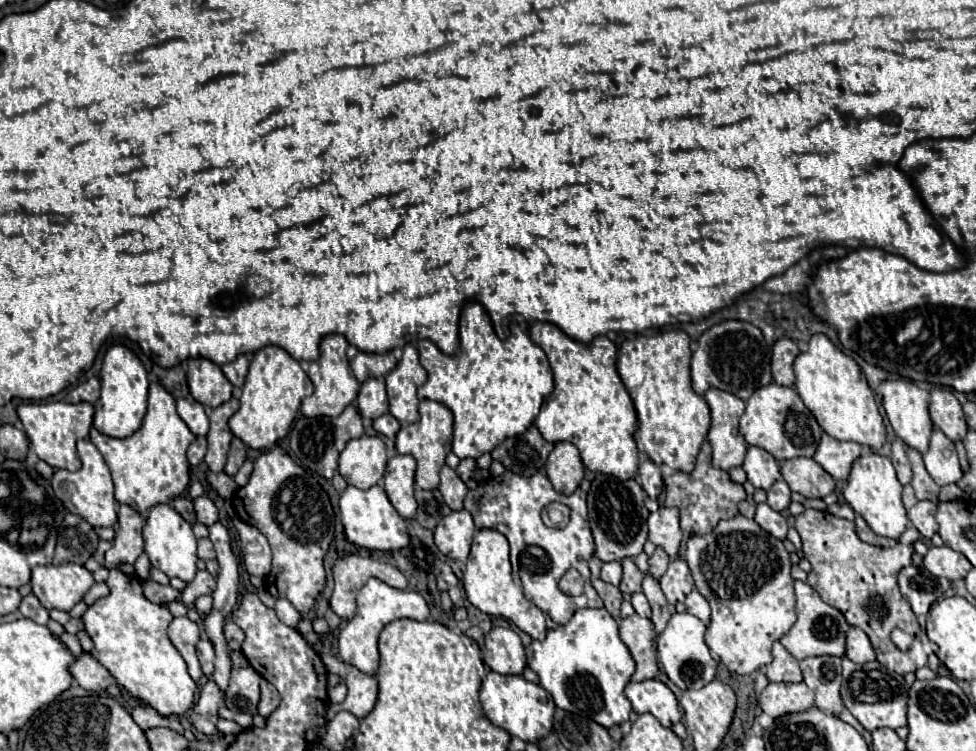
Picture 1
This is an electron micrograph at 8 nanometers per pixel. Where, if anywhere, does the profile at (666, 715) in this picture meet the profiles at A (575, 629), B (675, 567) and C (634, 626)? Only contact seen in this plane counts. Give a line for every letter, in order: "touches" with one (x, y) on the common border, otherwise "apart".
A: touches (626, 696)
B: apart
C: touches (644, 679)

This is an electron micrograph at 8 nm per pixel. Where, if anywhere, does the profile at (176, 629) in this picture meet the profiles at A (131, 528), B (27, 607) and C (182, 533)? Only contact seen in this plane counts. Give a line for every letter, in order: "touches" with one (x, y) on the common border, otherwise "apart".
A: apart
B: apart
C: apart

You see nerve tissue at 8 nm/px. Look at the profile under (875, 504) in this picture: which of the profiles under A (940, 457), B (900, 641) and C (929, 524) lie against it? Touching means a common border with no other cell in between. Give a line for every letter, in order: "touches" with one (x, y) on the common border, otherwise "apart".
A: apart
B: apart
C: touches (907, 516)

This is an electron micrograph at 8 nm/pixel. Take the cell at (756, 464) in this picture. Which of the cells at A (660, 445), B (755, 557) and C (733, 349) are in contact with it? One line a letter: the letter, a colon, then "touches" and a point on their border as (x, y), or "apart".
A: apart
B: apart
C: apart

